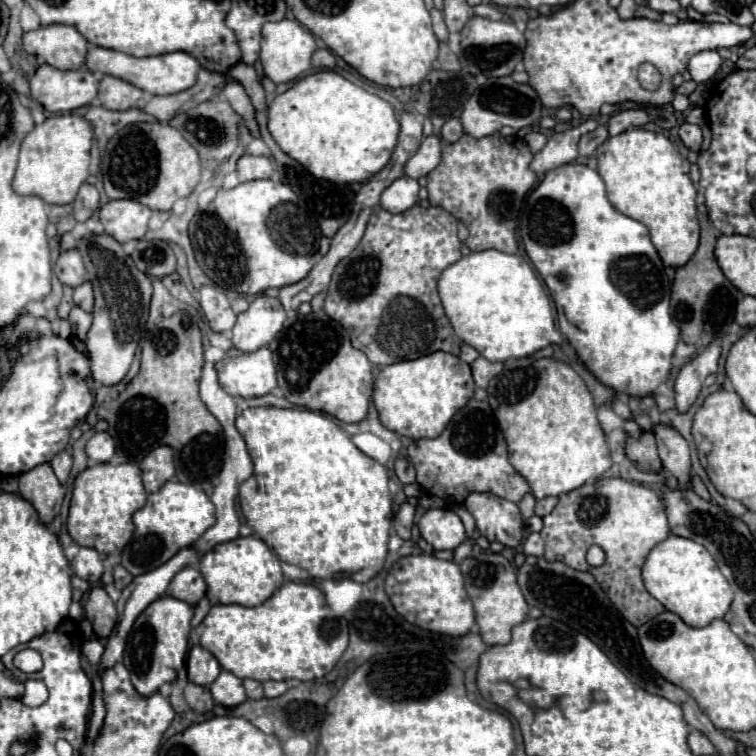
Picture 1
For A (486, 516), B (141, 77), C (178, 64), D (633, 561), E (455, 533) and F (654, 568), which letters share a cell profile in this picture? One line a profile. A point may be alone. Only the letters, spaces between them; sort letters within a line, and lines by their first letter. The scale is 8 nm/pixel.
A
B C
D
E
F

